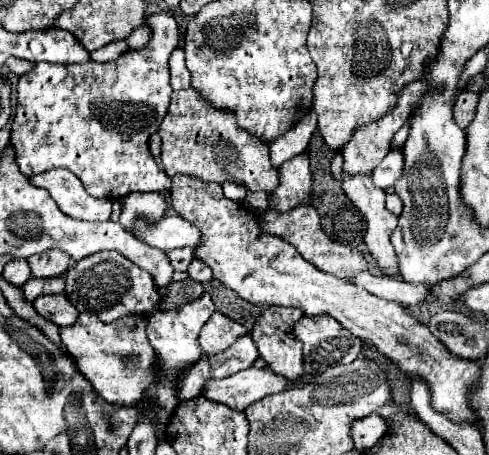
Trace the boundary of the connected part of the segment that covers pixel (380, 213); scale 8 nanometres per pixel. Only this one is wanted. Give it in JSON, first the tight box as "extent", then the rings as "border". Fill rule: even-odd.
{"extent":[332,151,398,277],"border":[[[336,151],[334,157],[332,157],[332,177],[342,181],[342,189],[346,191],[346,195],[350,197],[350,201],[358,207],[358,211],[366,217],[366,223],[368,223],[368,229],[366,229],[366,235],[364,235],[364,241],[368,245],[368,251],[372,257],[376,257],[378,261],[378,267],[390,275],[390,277],[398,277],[398,259],[396,259],[396,253],[390,245],[390,233],[396,229],[398,225],[398,217],[392,215],[386,207],[384,207],[384,199],[386,199],[386,191],[384,189],[376,189],[376,185],[372,185],[372,175],[358,175],[358,177],[348,177],[344,171],[342,171],[342,153]]]}

